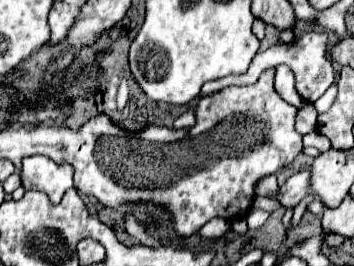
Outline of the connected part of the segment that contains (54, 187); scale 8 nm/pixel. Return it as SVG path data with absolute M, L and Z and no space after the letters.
M34 155L22 161L22 185L26 191L42 191L50 203L60 203L62 195L74 185L74 171L68 165L58 165L48 157Z

